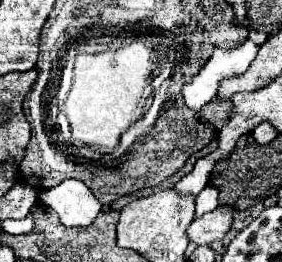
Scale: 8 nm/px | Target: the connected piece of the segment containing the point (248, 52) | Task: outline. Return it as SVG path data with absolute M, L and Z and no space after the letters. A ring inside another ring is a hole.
M245 40L243 46L231 48L231 50L215 50L211 60L201 68L197 76L189 84L183 86L183 98L185 104L191 110L201 110L203 104L213 100L217 96L217 88L223 78L239 76L241 72L247 72L249 62L259 52L259 44Z

